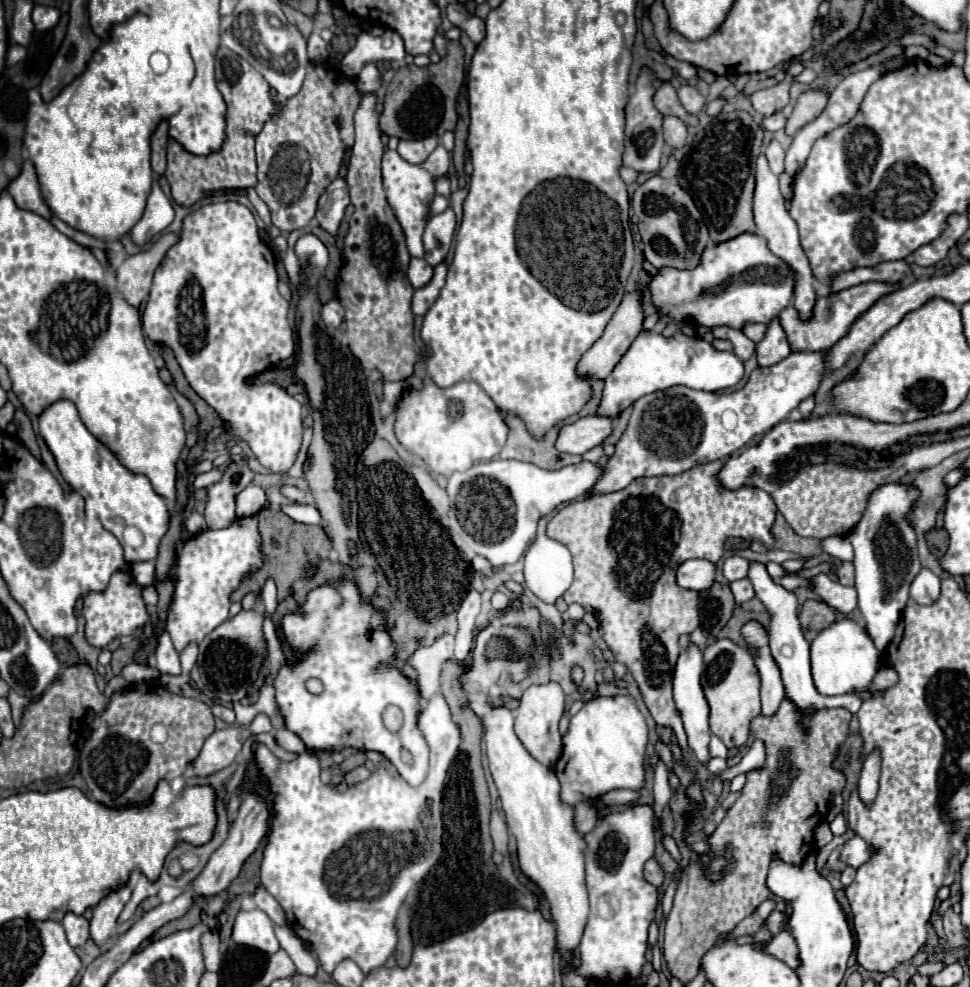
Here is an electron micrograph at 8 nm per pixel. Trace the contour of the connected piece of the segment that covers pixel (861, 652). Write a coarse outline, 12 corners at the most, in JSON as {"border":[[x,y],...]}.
{"border":[[852,618],[810,644],[820,694],[870,690],[882,652]]}

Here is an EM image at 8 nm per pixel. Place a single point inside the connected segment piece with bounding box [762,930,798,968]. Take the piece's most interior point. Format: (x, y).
(782, 946)

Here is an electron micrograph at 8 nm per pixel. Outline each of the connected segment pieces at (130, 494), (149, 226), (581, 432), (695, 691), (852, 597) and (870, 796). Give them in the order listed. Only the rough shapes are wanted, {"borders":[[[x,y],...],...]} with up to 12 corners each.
{"borders":[[[70,400],[38,428],[64,480],[120,540],[154,560],[166,500],[120,464]],[[154,182],[144,216],[130,232],[148,244],[174,220],[172,204]],[[586,416],[560,428],[556,450],[584,454],[612,432],[614,418]],[[694,642],[674,668],[674,702],[688,744],[708,762],[708,704],[700,688],[702,650]],[[824,572],[810,584],[814,594],[838,612],[856,608],[856,590]],[[880,756],[866,758],[858,782],[860,798],[872,802],[878,788]]]}

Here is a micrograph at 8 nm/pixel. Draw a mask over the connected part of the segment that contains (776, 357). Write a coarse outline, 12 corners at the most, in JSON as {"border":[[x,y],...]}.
{"border":[[780,320],[756,344],[760,366],[778,364],[792,350]]}

